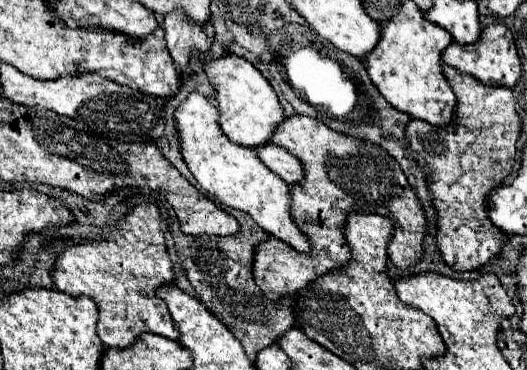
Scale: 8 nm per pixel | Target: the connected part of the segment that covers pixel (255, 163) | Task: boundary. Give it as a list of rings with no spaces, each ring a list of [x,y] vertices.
[[[192,92],[178,106],[176,124],[180,130],[180,148],[184,162],[210,198],[216,198],[224,206],[250,214],[260,224],[260,228],[264,228],[274,238],[290,244],[296,252],[310,252],[310,240],[306,240],[306,234],[298,228],[290,214],[290,184],[274,174],[254,150],[238,148],[238,144],[230,144],[230,140],[226,140],[226,134],[222,132],[218,122],[218,108],[212,100],[204,98],[198,92]]]

